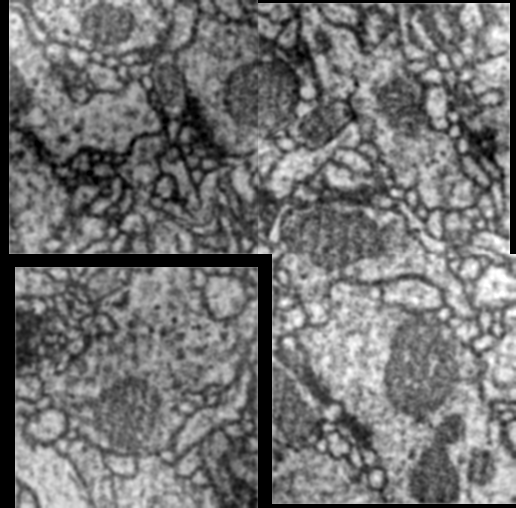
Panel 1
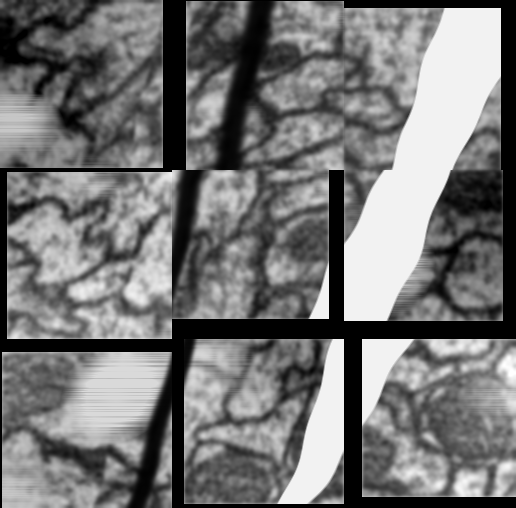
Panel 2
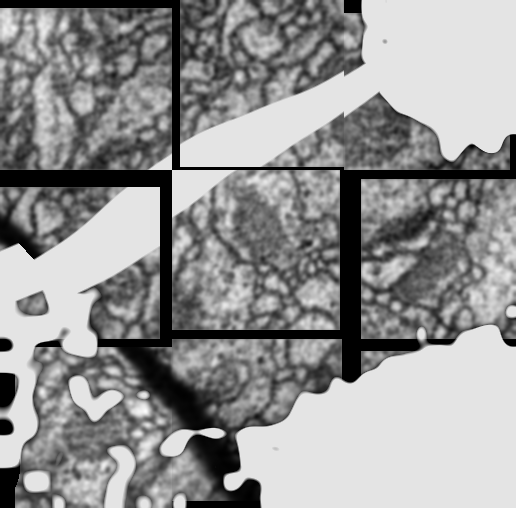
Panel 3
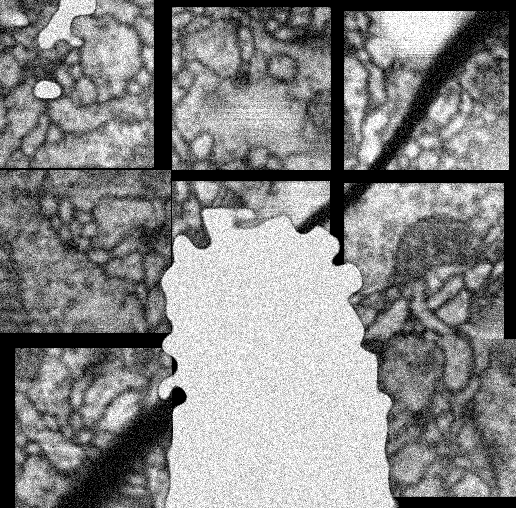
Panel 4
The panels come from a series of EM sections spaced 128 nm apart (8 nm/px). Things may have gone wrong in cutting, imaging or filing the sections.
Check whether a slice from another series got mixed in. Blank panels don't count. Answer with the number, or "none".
2

